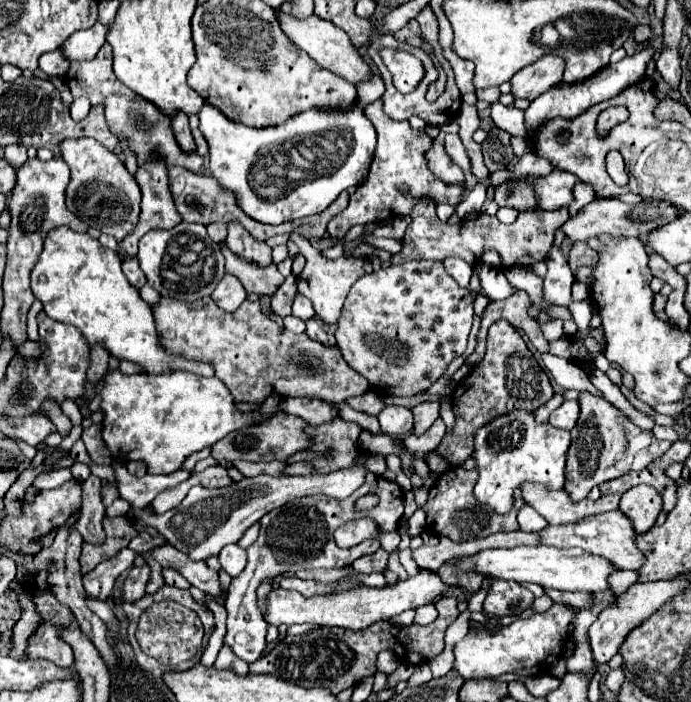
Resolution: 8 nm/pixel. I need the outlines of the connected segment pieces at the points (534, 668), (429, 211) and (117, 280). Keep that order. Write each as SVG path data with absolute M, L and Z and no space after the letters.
M554 603L548 611L536 613L528 619L518 619L508 627L502 627L496 633L488 631L470 631L456 647L454 647L454 669L464 679L484 679L498 677L504 673L522 673L526 677L546 673L552 663L562 655L568 629L572 619L576 617L576 609L570 609L562 603Z
M418 203L418 207L414 207L412 223L408 225L406 235L402 237L402 251L392 255L392 265L406 263L412 259L444 261L450 257L460 257L466 263L478 263L486 249L496 249L502 255L504 267L532 267L536 261L546 259L556 229L562 227L562 223L568 217L570 217L568 209L532 211L532 213L520 213L514 223L504 225L494 215L482 213L482 217L476 217L472 221L464 221L458 225L444 225L436 217L434 203Z
M58 227L46 235L44 251L32 269L32 293L36 295L36 299L42 301L48 317L60 323L74 325L76 329L80 329L90 347L100 343L114 359L136 363L138 367L144 369L146 375L160 375L168 371L190 371L202 377L214 375L212 363L184 359L182 355L172 355L164 349L164 345L160 343L160 335L156 331L152 305L140 297L140 291L136 291L132 283L128 283L126 275L120 269L118 255L112 249L104 247L98 239L92 239L88 233L76 233L70 227Z

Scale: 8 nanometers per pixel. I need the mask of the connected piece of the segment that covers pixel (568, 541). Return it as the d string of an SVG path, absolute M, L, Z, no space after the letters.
M608 511L602 515L590 515L574 525L562 525L562 527L544 527L542 531L542 543L554 545L554 547L580 547L584 551L590 551L592 555L600 555L610 559L616 567L622 569L640 569L646 561L642 551L636 545L636 531L634 523L622 515L622 511Z

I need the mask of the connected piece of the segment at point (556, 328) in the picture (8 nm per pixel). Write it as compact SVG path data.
M556 319L556 321L548 321L548 323L542 323L542 333L546 337L546 341L556 341L560 339L564 333L562 333L562 319Z

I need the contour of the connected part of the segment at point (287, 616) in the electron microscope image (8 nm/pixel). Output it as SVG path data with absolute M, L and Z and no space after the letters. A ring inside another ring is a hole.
M418 569L418 573L414 577L408 577L404 581L396 581L394 585L386 585L386 587L370 587L370 585L356 585L352 589L342 589L342 591L334 591L330 595L312 595L312 597L304 597L302 593L298 591L284 591L284 589L272 589L270 595L268 595L268 611L264 615L264 619L272 625L292 625L292 623L310 623L310 625L328 625L328 627L344 627L344 629L352 629L352 631L358 631L358 629L366 629L370 625L374 625L376 621L382 621L382 619L392 619L400 613L404 613L406 609L418 609L426 603L434 603L436 597L444 595L446 591L450 591L452 585L448 587L440 575L436 571L430 571L430 569Z

